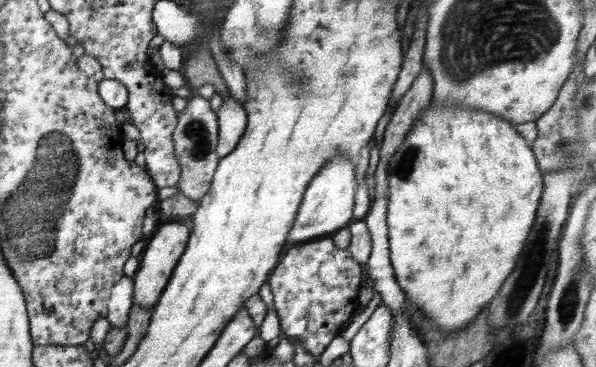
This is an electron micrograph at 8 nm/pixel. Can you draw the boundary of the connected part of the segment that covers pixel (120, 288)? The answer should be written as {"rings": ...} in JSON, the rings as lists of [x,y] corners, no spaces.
{"rings":[[[127,276],[121,278],[111,288],[111,298],[107,300],[107,316],[113,328],[125,328],[133,304],[134,281]]]}

